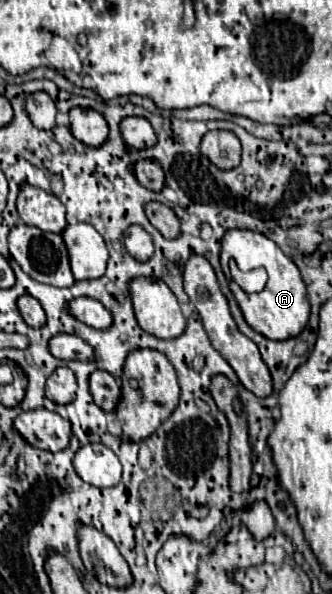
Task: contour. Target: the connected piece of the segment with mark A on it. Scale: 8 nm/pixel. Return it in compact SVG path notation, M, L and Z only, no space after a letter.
M231 229L225 233L221 245L223 245L223 253L227 253L231 259L235 259L239 269L249 271L249 269L263 267L267 271L265 289L259 293L245 293L243 289L239 289L239 285L229 285L233 295L237 297L237 303L239 303L247 323L255 331L265 335L267 339L279 341L279 339L297 337L305 329L307 319L309 319L309 299L307 299L305 283L301 279L297 265L263 233Z

